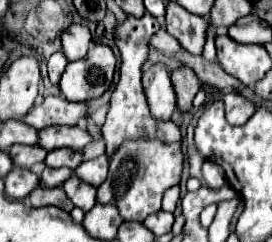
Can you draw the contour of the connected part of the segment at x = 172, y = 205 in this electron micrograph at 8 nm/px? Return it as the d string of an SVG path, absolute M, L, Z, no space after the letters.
M175 185L167 189L162 199L162 210L175 211L179 200L180 200L180 186L179 185Z

